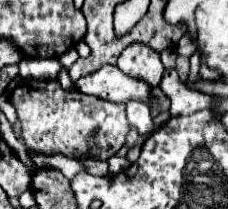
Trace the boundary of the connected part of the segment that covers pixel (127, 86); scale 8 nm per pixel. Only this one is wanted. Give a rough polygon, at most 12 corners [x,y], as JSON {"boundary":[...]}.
{"boundary":[[111,64],[75,86],[115,104],[157,106],[153,88]]}

